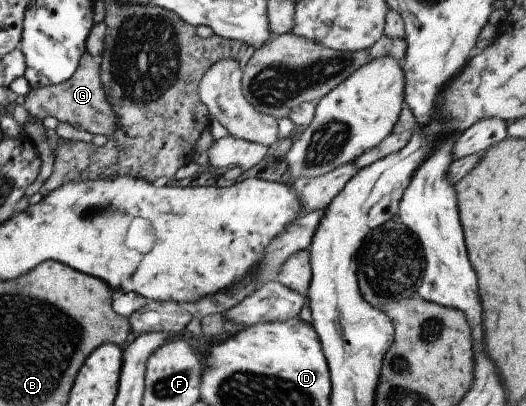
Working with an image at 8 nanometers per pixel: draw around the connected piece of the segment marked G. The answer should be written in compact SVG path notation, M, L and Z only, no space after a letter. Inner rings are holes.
M86 51L82 54L82 60L80 60L76 72L68 80L30 90L25 96L23 106L28 110L30 116L34 116L38 120L54 116L60 122L77 125L79 129L86 130L93 135L105 134L110 137L120 128L116 112L112 112L112 104L103 90L100 63Z

